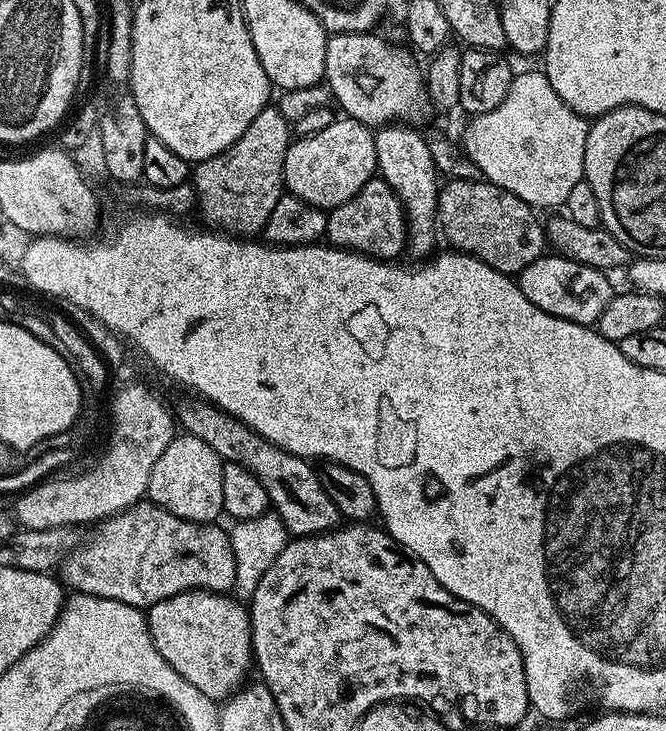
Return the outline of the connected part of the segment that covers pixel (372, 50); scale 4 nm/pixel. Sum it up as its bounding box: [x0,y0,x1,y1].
[323,32,426,130]

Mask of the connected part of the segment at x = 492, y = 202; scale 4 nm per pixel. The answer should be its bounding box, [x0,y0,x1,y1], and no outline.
[436,179,546,274]

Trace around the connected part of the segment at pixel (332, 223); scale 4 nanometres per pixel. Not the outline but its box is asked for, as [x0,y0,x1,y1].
[326,178,408,262]

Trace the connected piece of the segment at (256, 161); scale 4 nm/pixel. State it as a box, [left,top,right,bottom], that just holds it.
[190,106,290,238]

